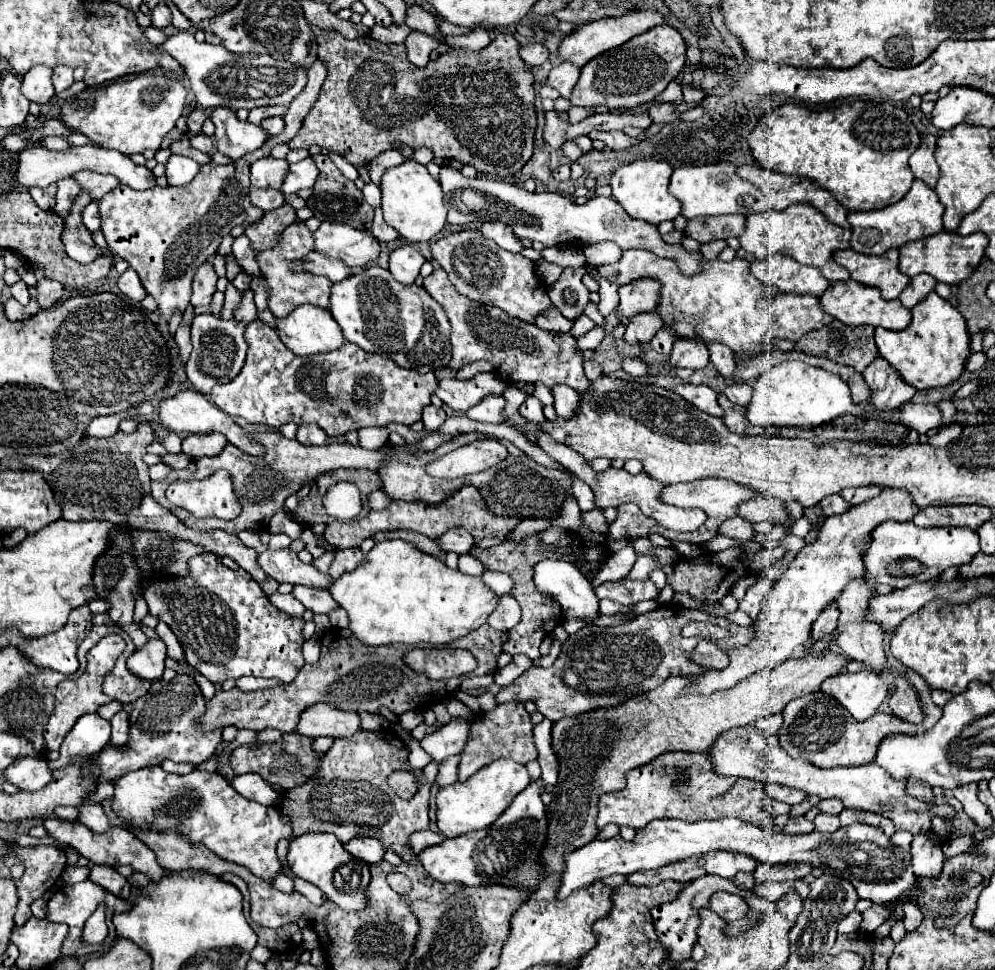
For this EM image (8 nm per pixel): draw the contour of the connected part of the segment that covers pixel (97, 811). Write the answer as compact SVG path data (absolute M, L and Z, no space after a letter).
M82 804L78 808L78 820L82 824L86 824L96 834L102 834L102 832L106 832L110 828L108 818L106 818L100 804Z

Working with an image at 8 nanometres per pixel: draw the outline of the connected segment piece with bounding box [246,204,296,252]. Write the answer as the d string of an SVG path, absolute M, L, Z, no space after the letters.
M288 204L280 206L278 210L266 212L264 218L246 230L254 252L262 252L262 248L272 248L278 244L278 234L282 234L290 224L296 222L296 212Z

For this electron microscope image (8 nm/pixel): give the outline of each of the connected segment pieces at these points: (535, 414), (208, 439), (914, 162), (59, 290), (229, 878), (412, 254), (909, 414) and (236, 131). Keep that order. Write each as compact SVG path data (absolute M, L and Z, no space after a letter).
M526 396L526 400L524 400L524 403L519 408L519 413L526 418L526 420L536 422L536 424L540 424L540 422L544 420L542 404L540 404L540 400L534 398L534 396Z
M220 432L209 434L190 434L182 440L182 452L190 458L202 458L202 456L214 456L220 454L226 444L226 436Z
M928 134L922 136L920 146L910 156L910 168L916 180L924 180L930 188L936 188L938 182L938 164L934 160L934 148L936 148L938 136Z
M48 278L38 280L38 284L34 288L36 288L36 302L40 308L54 306L64 294L64 286L54 280L48 280Z
M224 874L224 876L222 876L222 880L226 880L226 882L234 884L234 886L242 892L242 896L244 896L244 912L246 912L246 918L248 918L250 908L248 908L248 888L246 888L246 882L244 882L240 876L234 876L234 874Z
M400 246L390 254L390 272L402 284L414 284L424 264L424 256L412 246Z
M904 404L900 408L900 416L896 420L888 420L888 422L898 422L904 424L910 430L916 430L918 434L928 434L930 430L940 426L940 410L936 404Z
M214 108L210 112L210 120L216 126L216 150L232 160L258 150L266 140L270 140L270 134L264 128L250 122L240 122L230 108Z

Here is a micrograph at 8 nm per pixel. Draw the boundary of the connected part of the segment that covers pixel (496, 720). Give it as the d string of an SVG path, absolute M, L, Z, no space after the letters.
M522 702L498 704L494 710L482 712L474 722L474 726L470 730L468 746L462 752L462 758L458 764L458 780L468 780L476 770L480 770L482 766L490 764L492 760L498 760L498 758L510 758L510 760L516 760L518 764L526 764L530 760L534 760L538 756L538 752L534 746L532 728L534 728L534 724L530 722L530 714L526 712Z

